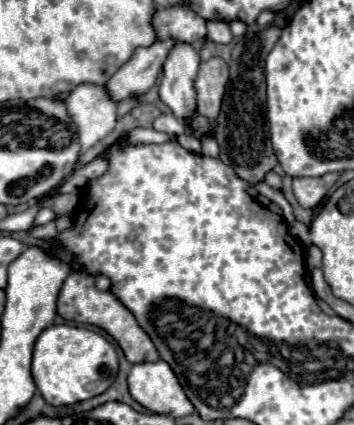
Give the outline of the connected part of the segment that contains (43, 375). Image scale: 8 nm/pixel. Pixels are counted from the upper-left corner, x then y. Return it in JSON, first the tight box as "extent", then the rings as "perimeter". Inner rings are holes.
{"extent":[32,326,118,406],"perimeter":[[[48,326],[36,340],[32,376],[37,392],[52,406],[66,406],[102,394],[118,376],[118,356],[114,346],[89,328]]]}

